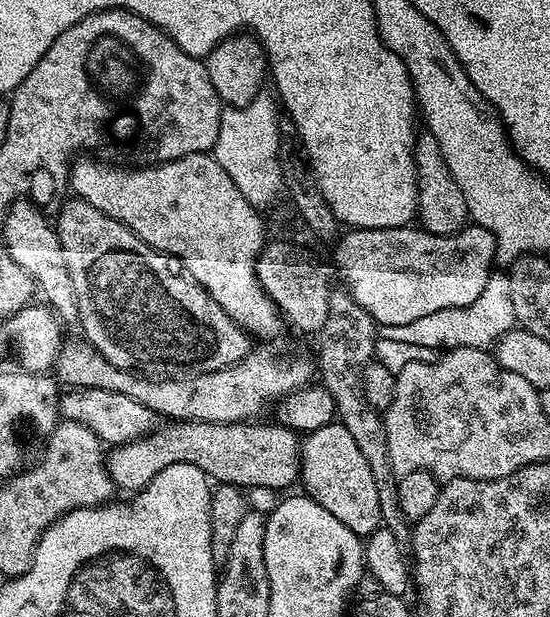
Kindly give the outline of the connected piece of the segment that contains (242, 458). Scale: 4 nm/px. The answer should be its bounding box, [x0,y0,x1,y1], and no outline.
[106,420,300,496]

